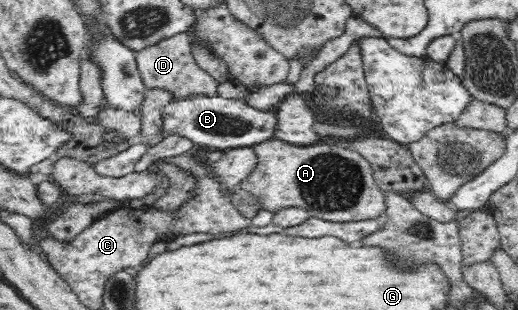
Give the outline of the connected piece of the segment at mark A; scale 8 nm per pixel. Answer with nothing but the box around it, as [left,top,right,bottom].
[238,139,386,223]

